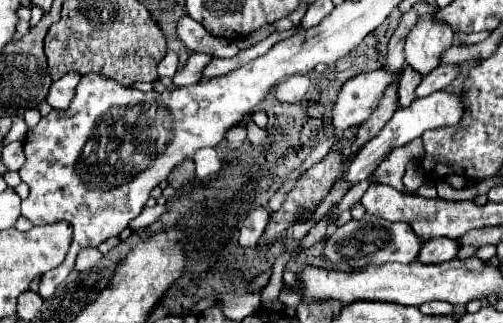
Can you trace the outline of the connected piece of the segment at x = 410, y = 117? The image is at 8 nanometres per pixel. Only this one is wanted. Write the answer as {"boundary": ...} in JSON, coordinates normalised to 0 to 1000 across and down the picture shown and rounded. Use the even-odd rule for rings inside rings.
{"boundary":[[[865,282],[865,288],[849,294],[849,300],[825,307],[813,331],[789,337],[785,356],[777,362],[777,375],[753,406],[753,418],[746,430],[738,430],[730,449],[722,449],[722,461],[714,461],[714,474],[702,486],[702,498],[694,511],[694,529],[690,529],[690,560],[694,567],[714,567],[714,560],[730,554],[750,523],[750,511],[785,455],[797,455],[797,449],[805,449],[805,443],[837,424],[853,399],[905,387],[905,381],[913,381],[917,356],[920,356],[920,319],[917,319],[917,307],[909,294],[901,294],[901,288],[889,288],[889,282]]]}

